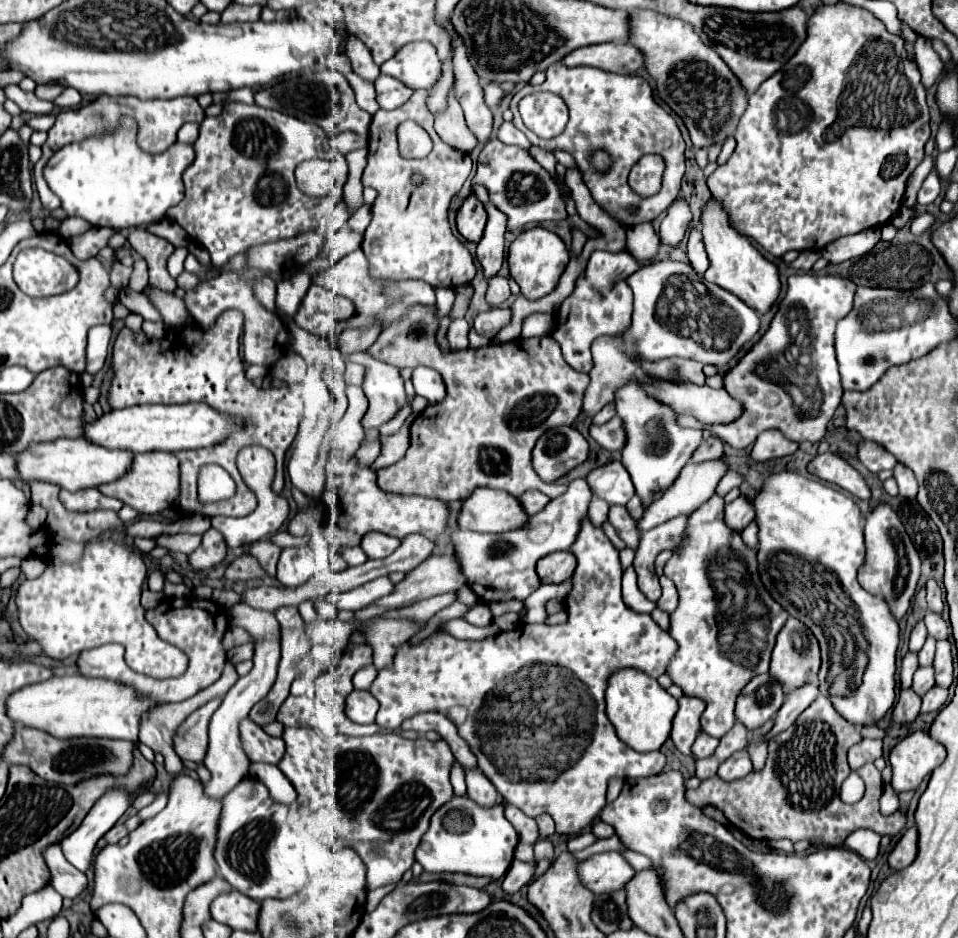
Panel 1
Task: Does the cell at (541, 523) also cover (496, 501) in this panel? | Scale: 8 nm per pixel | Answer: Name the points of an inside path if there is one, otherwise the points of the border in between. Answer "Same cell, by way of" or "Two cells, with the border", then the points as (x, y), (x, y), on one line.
Two cells, with the border (460, 529), (467, 529), (472, 530), (473, 532), (493, 534), (509, 533), (515, 530), (525, 529), (526, 525), (528, 525), (529, 523), (530, 515)

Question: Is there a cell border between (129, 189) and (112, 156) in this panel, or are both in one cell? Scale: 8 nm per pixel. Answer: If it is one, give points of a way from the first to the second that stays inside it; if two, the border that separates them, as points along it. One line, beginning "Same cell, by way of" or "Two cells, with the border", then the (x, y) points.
Same cell, by way of (119, 174)

